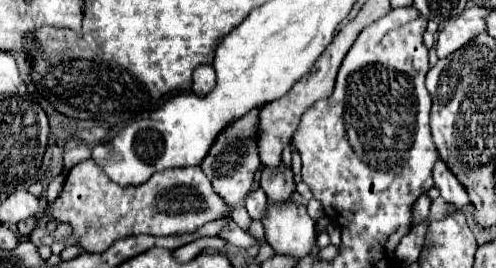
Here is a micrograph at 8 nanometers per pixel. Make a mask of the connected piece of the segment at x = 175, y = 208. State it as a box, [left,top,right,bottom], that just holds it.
[52,160,228,252]

